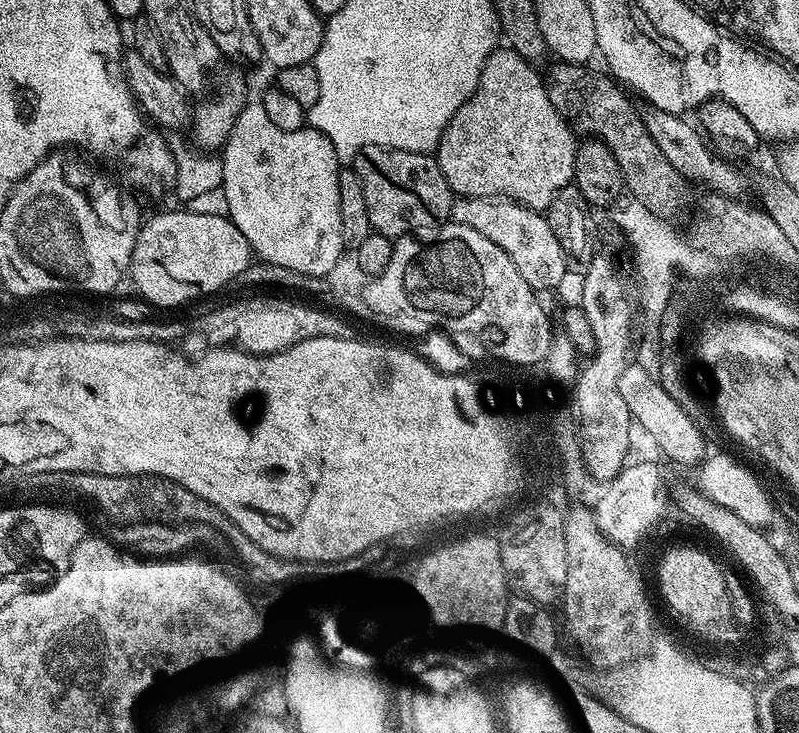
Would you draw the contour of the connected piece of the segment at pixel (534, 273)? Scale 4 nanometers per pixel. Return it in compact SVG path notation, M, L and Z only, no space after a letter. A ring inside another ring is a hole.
M462 196L453 199L450 220L454 224L470 226L470 230L478 230L478 234L486 234L494 246L502 246L510 262L518 266L518 274L522 274L538 294L558 287L568 272L569 253L550 230L545 213L527 208L517 200L507 200L504 196Z

